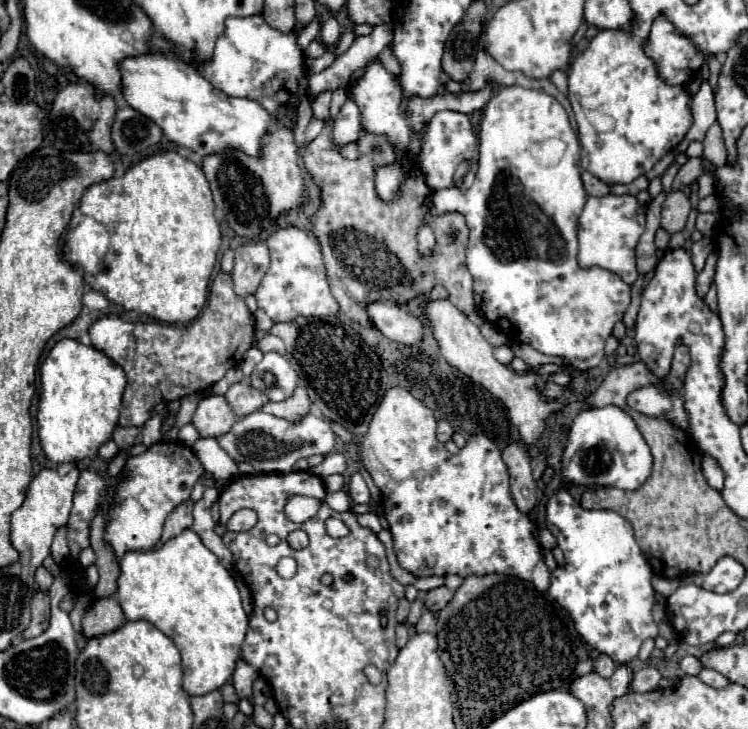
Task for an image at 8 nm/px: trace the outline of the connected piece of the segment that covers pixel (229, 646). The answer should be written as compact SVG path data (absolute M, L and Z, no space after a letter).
M184 530L176 538L170 538L160 550L128 552L122 558L120 568L122 574L118 578L118 602L126 620L146 620L162 630L178 646L182 654L184 690L190 696L202 696L222 688L236 670L236 662L242 654L242 642L248 630L248 616L242 608L240 592L232 574L192 530Z

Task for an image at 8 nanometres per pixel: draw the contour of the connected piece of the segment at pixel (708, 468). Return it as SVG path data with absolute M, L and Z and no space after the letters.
M704 456L704 462L702 462L702 470L704 470L704 476L708 480L708 484L714 488L714 490L722 490L724 486L724 474L720 470L720 466L716 464L716 460L712 460L710 456Z

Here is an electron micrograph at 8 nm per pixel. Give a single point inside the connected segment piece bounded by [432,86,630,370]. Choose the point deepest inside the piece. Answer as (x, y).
(522, 210)

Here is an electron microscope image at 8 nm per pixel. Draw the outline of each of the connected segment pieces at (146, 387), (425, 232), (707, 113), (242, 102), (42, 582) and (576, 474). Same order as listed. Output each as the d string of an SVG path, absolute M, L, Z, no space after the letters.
M218 272L210 286L206 308L184 326L158 322L124 322L108 314L96 320L90 328L90 338L96 350L102 350L128 376L128 388L122 398L120 426L144 426L154 406L160 402L180 400L188 394L216 384L224 374L242 362L242 356L254 344L254 324L244 298L232 288L232 276Z
M422 226L420 232L418 232L418 248L422 254L432 254L434 250L434 234L432 234L432 228L430 226Z
M702 82L698 94L692 98L692 116L694 116L694 126L690 132L684 136L684 140L674 148L678 154L684 154L688 144L692 140L702 140L706 136L706 130L714 124L716 120L716 108L714 108L714 92L708 82Z
M162 52L124 58L118 68L124 100L156 122L168 140L186 146L200 156L224 152L226 148L238 148L248 156L260 154L260 138L272 128L274 120L258 102L222 94L222 90L216 90L194 66Z
M38 568L38 570L36 570L35 581L38 590L48 592L48 588L50 588L52 582L54 582L54 578L52 578L52 574L50 574L46 568Z
M618 406L582 410L570 428L562 456L562 476L572 484L636 490L652 472L652 454L634 420Z

